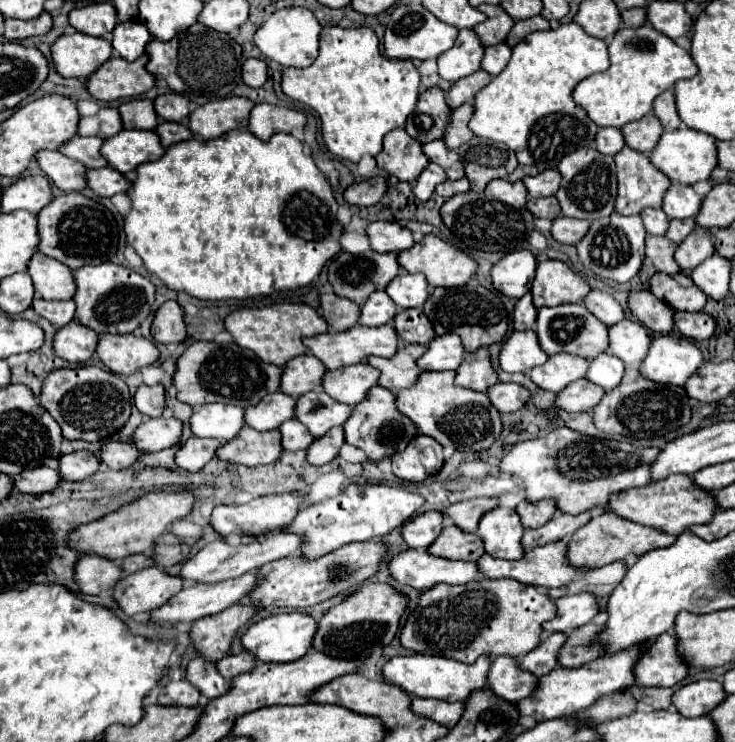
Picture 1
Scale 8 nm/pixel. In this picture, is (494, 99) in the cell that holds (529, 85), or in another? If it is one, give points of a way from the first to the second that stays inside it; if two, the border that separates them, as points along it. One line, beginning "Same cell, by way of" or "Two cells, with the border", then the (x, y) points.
Same cell, by way of (505, 107)

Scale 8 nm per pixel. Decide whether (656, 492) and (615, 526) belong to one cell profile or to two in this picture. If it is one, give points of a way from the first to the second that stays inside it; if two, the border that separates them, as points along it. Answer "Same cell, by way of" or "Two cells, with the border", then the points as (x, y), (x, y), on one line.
Two cells, with the border (606, 510), (613, 511), (613, 513), (620, 515), (623, 519), (635, 521), (635, 523), (640, 523), (647, 527), (657, 528)

